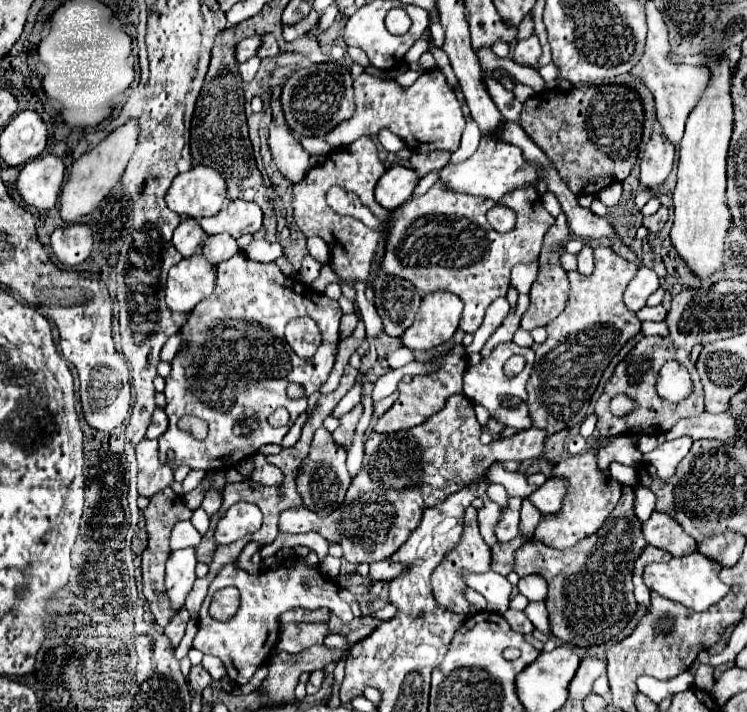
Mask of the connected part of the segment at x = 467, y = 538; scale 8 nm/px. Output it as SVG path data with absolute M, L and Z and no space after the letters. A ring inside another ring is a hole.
M470 505L464 513L464 533L462 539L458 541L456 549L452 549L448 553L448 557L444 557L444 561L434 569L430 581L432 581L432 591L436 595L436 601L440 605L444 605L446 609L452 609L454 613L462 615L462 617L470 617L476 613L476 609L464 599L464 581L460 577L462 571L472 571L472 573L482 573L482 571L490 571L490 547L484 543L480 531L478 531L478 517L476 517L476 509Z

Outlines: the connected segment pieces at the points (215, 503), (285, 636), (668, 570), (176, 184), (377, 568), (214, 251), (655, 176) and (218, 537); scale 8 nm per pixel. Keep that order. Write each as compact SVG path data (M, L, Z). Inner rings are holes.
M214 487L214 489L210 489L210 491L204 495L202 507L206 509L208 515L212 515L212 513L216 513L216 511L220 509L220 503L222 503L222 493Z
M288 623L280 627L278 649L286 653L300 653L310 645L320 645L326 635L326 623Z
M696 551L686 557L674 557L668 563L648 565L644 569L644 583L650 591L662 593L664 597L668 597L672 601L680 601L682 605L686 605L694 611L706 611L708 607L718 603L730 591L730 587L720 581L720 577L718 577L720 571L722 571L722 565L716 559L710 559Z
M196 165L186 173L174 177L168 193L166 205L178 213L192 219L212 217L222 209L226 199L226 183L218 171Z
M384 559L384 561L378 561L378 563L370 565L370 577L374 577L374 581L394 579L402 571L404 571L404 565L402 563L394 563L390 559Z
M228 233L222 235L210 235L202 247L202 255L212 263L218 265L220 261L230 259L234 253L238 253L236 239L230 237Z
M654 119L652 137L646 143L646 149L640 161L640 185L650 187L652 191L656 191L664 183L674 163L674 145L662 135L664 135L662 125L658 123L658 119Z
M234 503L218 521L214 541L216 545L234 543L248 533L258 531L262 525L262 511L252 503Z

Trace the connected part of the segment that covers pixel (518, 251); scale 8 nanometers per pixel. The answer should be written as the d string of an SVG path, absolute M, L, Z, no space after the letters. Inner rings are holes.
M436 183L426 195L410 199L390 211L388 223L380 221L350 191L332 187L326 199L340 215L356 217L370 229L382 227L382 233L388 231L386 249L380 259L384 273L406 277L422 297L434 291L450 291L458 295L464 303L460 317L460 329L464 333L474 333L480 327L488 305L506 295L512 267L516 263L532 263L540 255L544 233L554 225L554 217L542 207L540 195L534 187L520 187L500 197L500 201L490 201L454 193L452 189L442 187L442 183ZM496 203L516 213L514 229L504 235L494 231L486 219L486 213Z

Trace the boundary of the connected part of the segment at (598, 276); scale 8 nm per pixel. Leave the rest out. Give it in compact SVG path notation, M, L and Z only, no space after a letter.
M606 245L594 249L594 263L596 267L590 277L580 275L578 271L568 273L570 297L566 309L546 325L546 341L532 345L536 363L526 385L528 413L532 427L546 431L548 437L584 421L586 405L590 403L604 369L626 341L640 333L640 319L636 313L628 311L622 301L622 293L638 267L618 257Z

